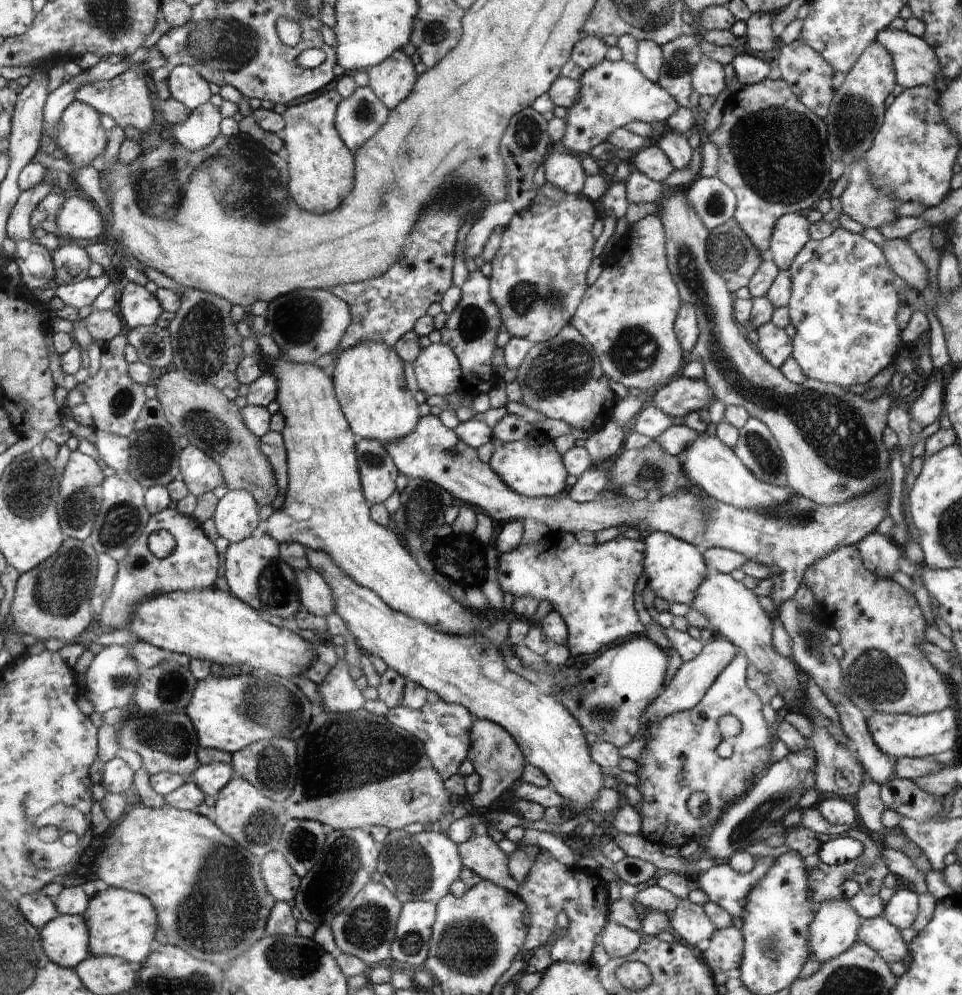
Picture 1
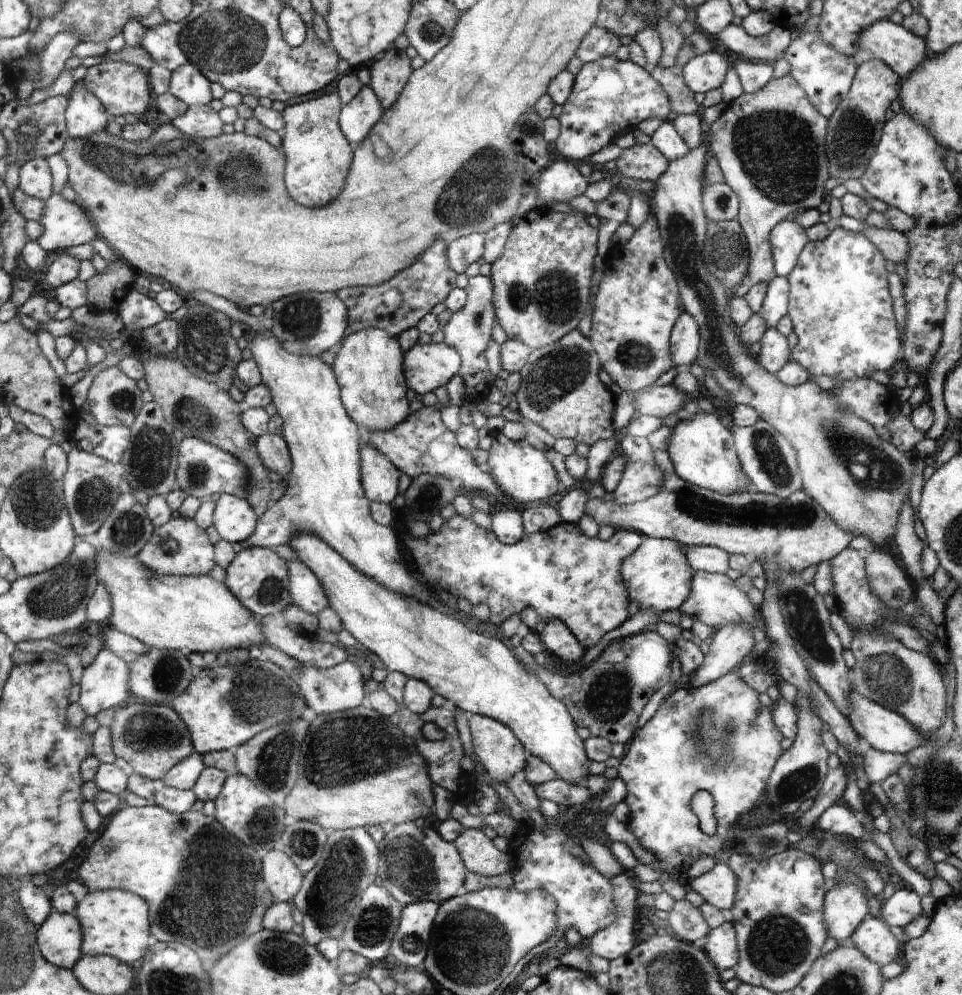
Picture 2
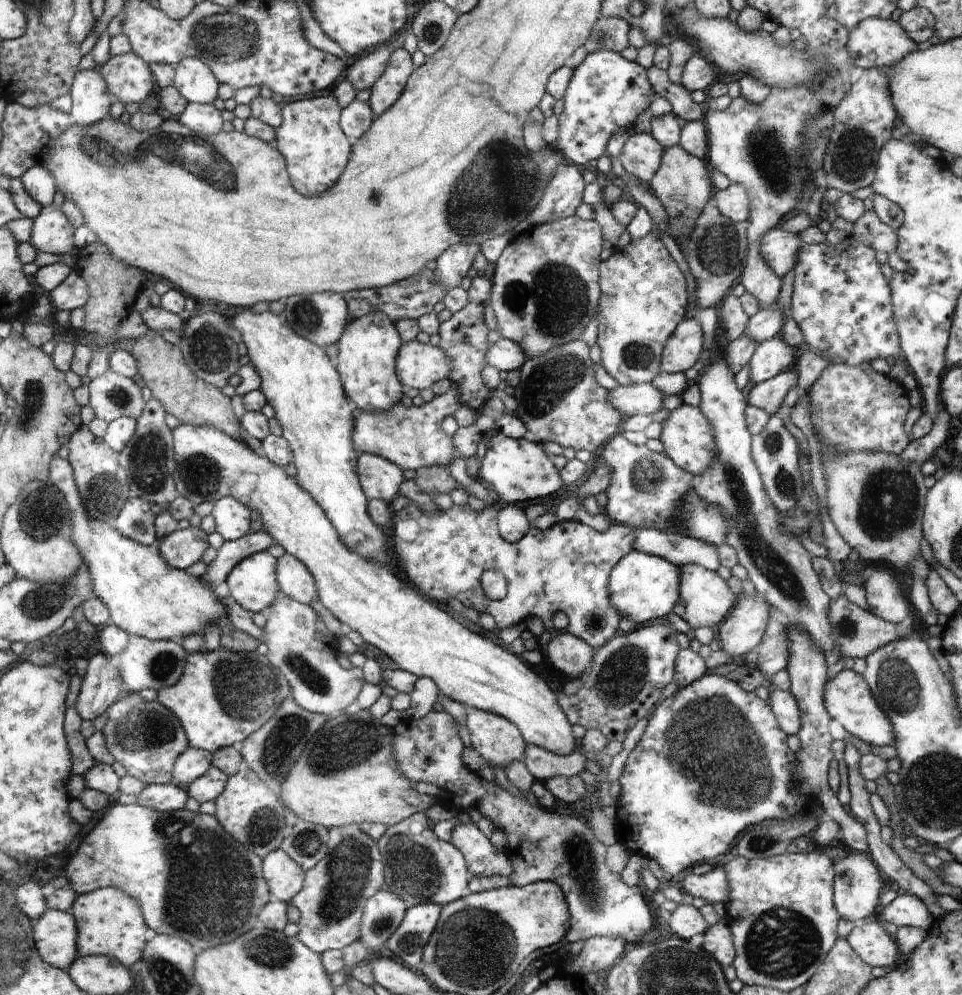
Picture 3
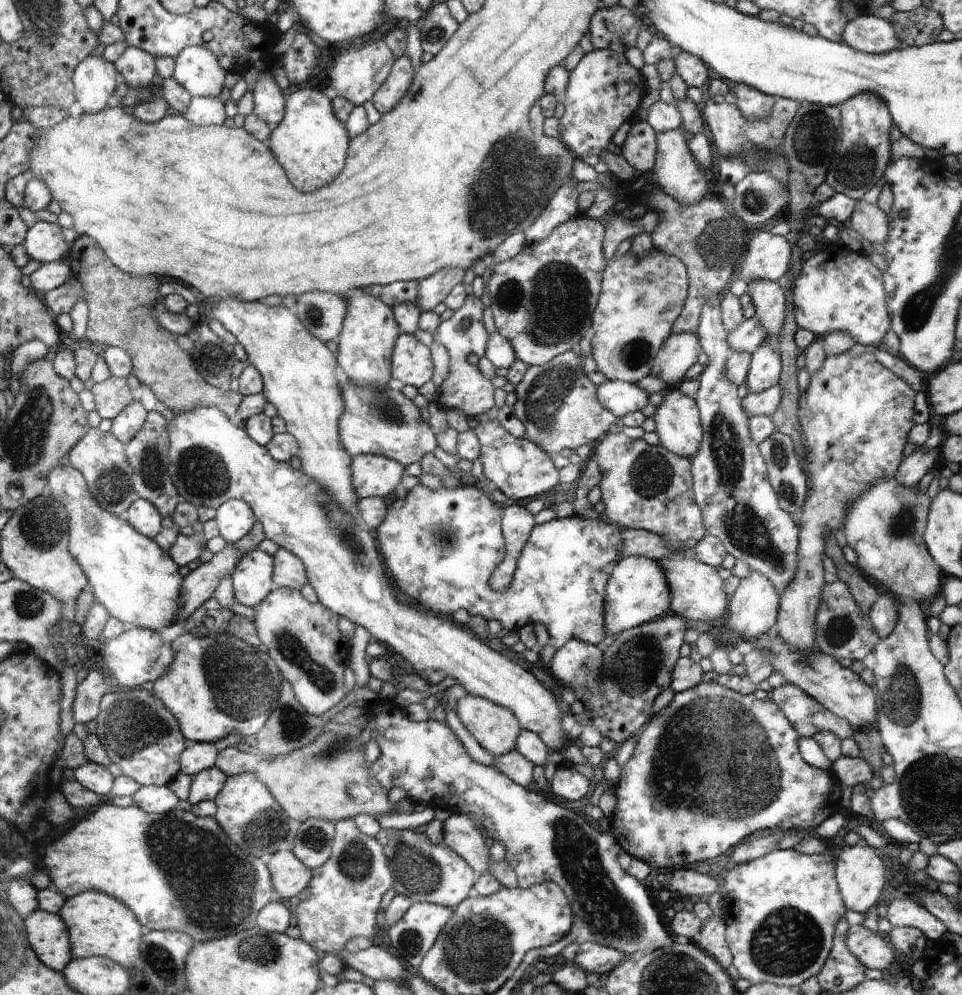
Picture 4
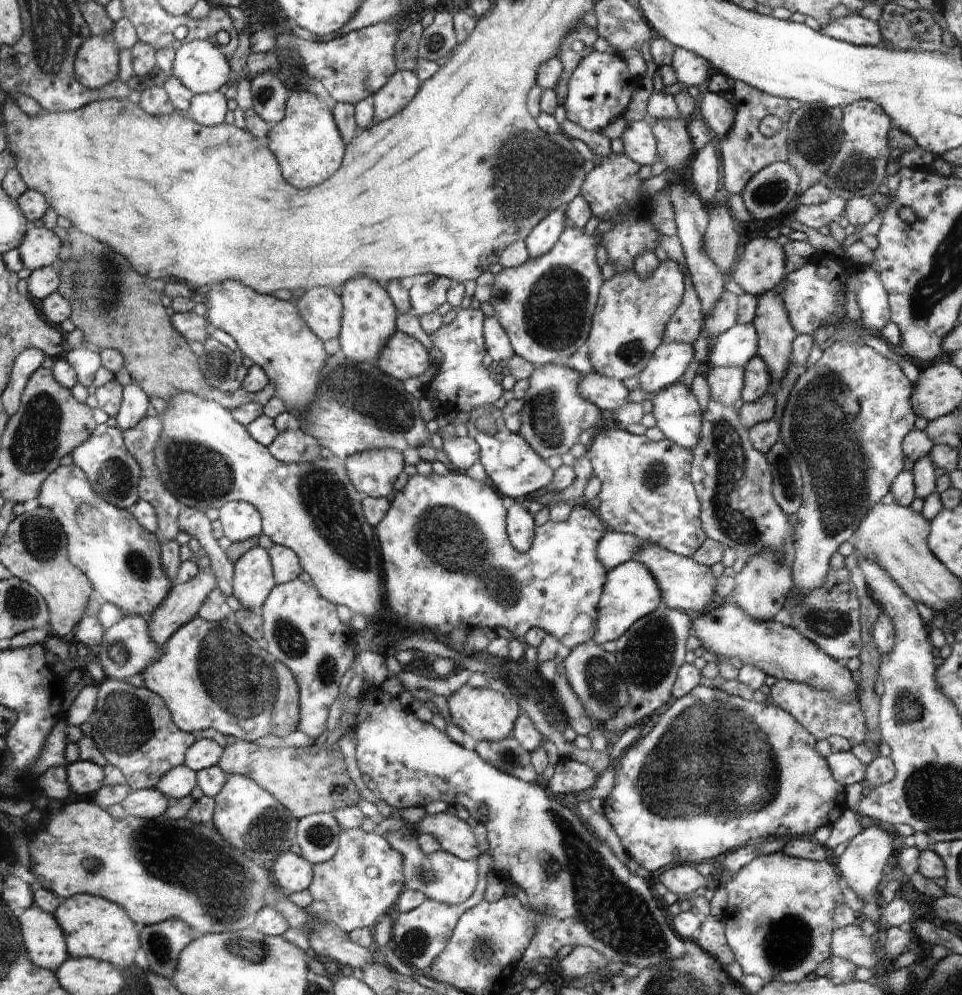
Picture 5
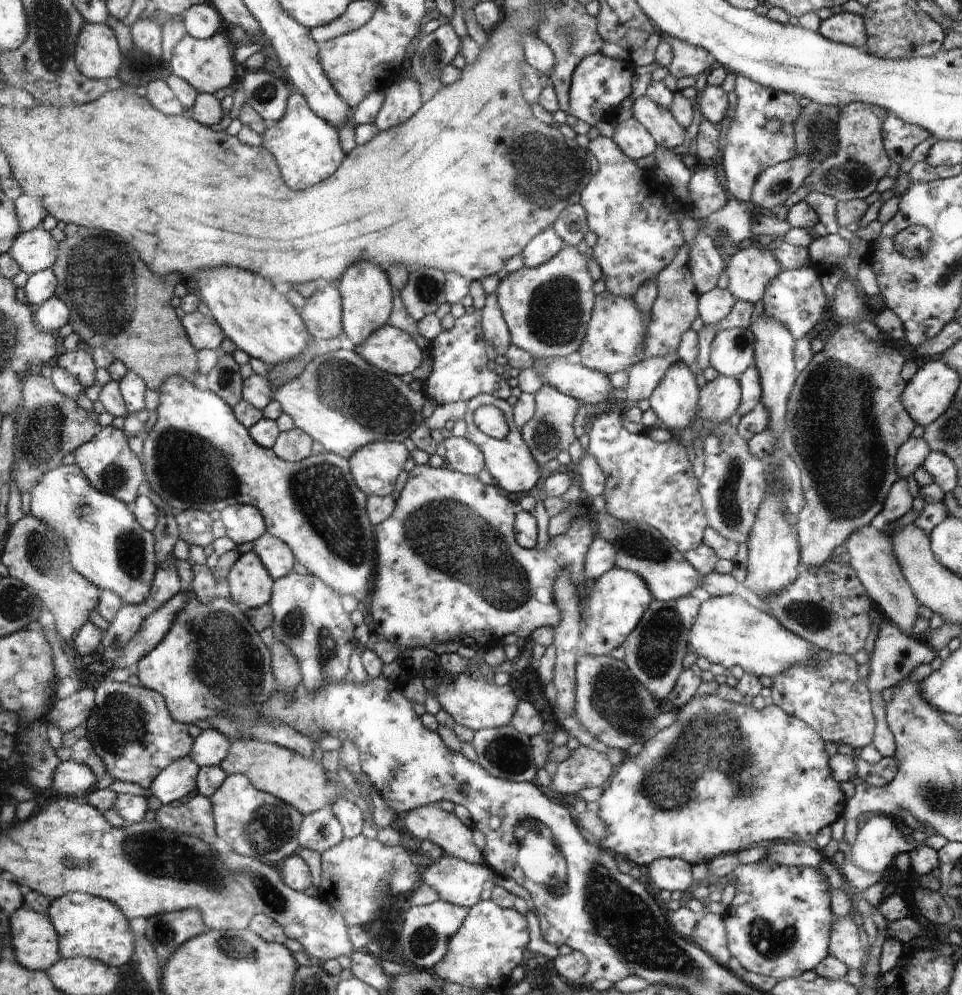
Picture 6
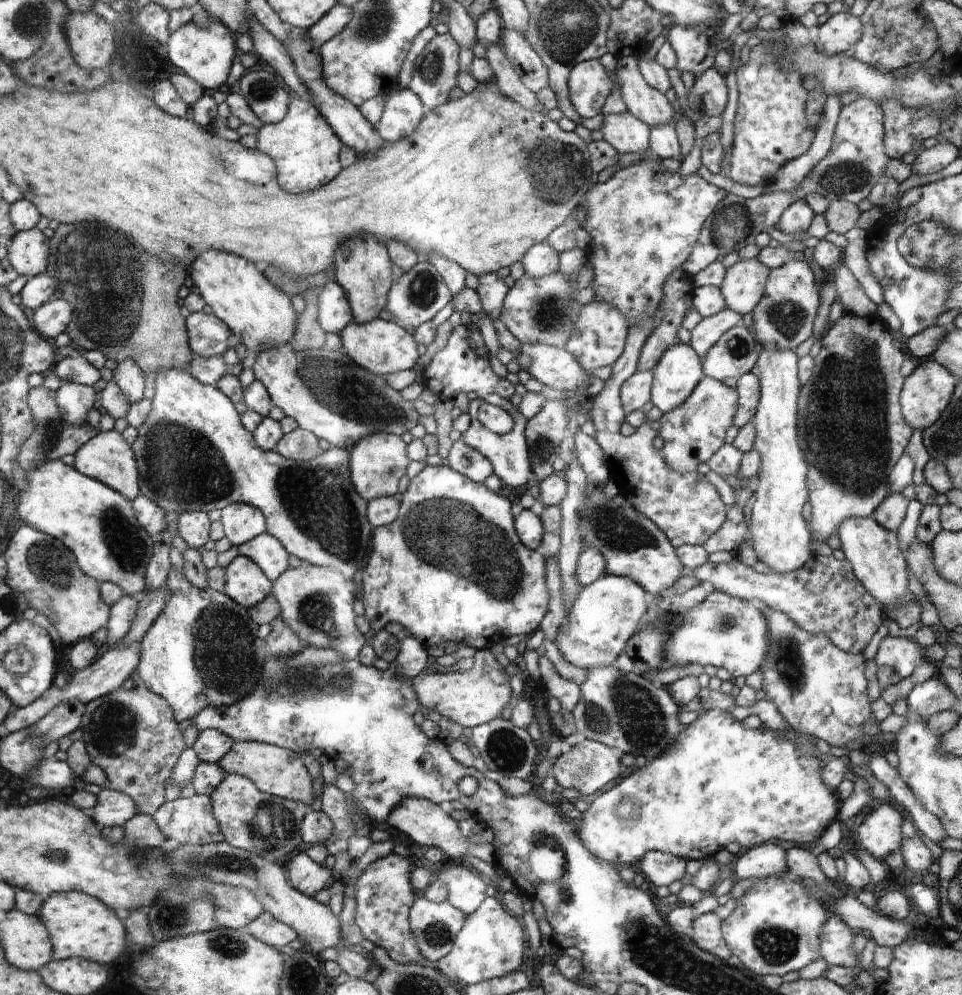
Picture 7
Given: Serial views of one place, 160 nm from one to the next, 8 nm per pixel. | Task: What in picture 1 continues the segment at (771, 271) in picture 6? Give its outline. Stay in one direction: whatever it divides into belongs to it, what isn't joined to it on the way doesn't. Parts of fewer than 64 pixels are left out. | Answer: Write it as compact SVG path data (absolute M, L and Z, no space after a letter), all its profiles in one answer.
M788 213L775 224L771 236L771 248L768 256L776 263L780 271L788 271L798 254L811 239L811 223L806 214Z

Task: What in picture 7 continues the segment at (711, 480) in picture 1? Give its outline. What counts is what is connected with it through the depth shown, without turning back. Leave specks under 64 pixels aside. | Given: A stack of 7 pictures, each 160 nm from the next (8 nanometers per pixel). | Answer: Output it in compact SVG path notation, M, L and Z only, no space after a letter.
M682 341L663 354L653 372L651 400L662 414L673 411L690 398L692 391L705 376L701 356Z

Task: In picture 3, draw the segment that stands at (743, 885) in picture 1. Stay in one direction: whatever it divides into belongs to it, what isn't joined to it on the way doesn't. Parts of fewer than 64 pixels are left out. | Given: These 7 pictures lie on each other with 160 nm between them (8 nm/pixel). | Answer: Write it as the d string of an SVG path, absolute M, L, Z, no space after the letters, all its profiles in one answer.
M712 867L712 870L703 875L689 871L681 882L680 890L704 898L706 903L724 904L728 898L727 873L722 867Z

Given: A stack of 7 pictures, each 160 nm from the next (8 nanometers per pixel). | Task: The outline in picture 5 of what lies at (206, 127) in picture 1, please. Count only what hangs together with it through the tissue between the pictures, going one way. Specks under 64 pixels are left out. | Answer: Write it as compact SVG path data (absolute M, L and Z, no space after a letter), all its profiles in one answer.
M220 92L194 94L186 112L188 118L201 125L211 127L224 123L228 112L226 97Z

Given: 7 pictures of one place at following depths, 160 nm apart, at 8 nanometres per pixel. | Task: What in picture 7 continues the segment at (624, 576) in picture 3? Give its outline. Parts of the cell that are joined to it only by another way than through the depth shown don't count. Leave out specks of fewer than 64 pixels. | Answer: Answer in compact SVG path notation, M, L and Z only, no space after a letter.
M608 574L600 576L594 582L583 587L569 608L567 623L561 626L554 640L564 658L574 666L587 669L614 665L618 656L626 651L627 643L640 628L642 618L647 612L645 591L631 578Z

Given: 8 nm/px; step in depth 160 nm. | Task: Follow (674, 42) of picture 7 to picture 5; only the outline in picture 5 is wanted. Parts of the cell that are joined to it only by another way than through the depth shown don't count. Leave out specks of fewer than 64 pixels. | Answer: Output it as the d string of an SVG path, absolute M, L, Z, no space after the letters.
M677 47L673 54L673 63L678 82L687 87L702 86L712 70L710 61L703 56L690 52L688 49Z

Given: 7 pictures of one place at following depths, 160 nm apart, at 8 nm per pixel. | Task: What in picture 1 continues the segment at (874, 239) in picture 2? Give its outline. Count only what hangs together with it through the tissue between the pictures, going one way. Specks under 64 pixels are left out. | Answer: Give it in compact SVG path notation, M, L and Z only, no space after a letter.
M887 238L881 247L884 247L884 256L887 256L888 264L892 265L896 274L910 288L922 292L928 284L928 270L911 244L904 238Z

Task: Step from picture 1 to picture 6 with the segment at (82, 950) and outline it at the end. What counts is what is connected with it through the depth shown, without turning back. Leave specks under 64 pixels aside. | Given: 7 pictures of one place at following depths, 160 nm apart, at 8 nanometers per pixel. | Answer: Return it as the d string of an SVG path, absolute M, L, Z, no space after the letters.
M28 906L22 907L11 917L11 926L15 935L15 947L18 960L33 971L50 971L63 959L60 933L49 914L40 914Z

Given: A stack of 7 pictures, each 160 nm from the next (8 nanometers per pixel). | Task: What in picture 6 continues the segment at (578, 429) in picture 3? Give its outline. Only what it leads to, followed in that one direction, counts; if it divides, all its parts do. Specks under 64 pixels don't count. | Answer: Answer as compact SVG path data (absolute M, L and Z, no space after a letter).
M544 383L542 387L535 392L535 413L534 416L524 424L522 428L523 439L527 441L531 455L540 463L541 467L556 458L562 450L571 446L571 442L575 439L572 432L572 424L574 424L574 416L578 412L578 400L568 394L560 392L559 389L552 385Z

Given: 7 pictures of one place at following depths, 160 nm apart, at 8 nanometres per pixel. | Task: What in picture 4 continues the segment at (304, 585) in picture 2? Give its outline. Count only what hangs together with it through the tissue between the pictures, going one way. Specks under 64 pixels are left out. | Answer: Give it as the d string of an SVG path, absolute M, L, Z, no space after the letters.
M279 547L274 556L274 581L280 588L299 590L308 583L306 565L294 553Z

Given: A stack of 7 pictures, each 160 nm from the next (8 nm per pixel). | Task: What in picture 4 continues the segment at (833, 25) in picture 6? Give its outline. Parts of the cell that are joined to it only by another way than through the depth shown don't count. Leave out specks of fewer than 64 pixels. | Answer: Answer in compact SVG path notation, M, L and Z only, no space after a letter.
M859 14L842 32L843 42L865 53L885 53L902 47L888 19Z

